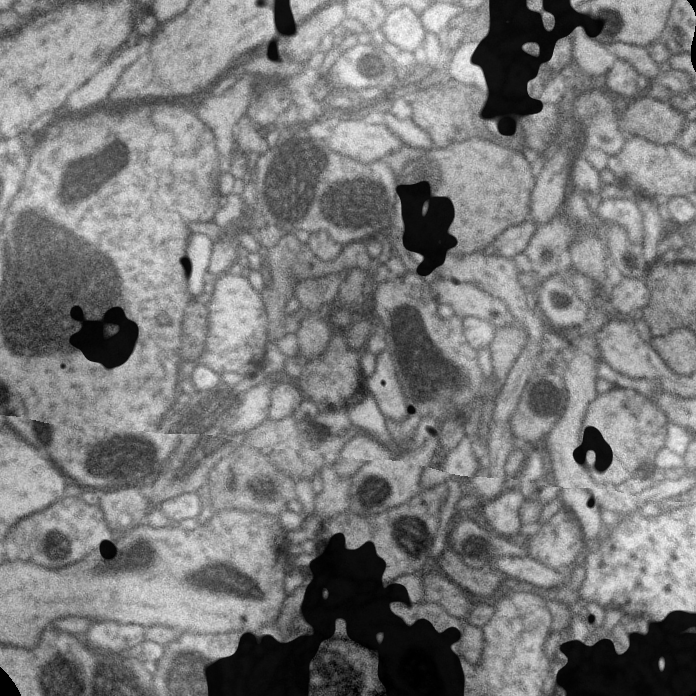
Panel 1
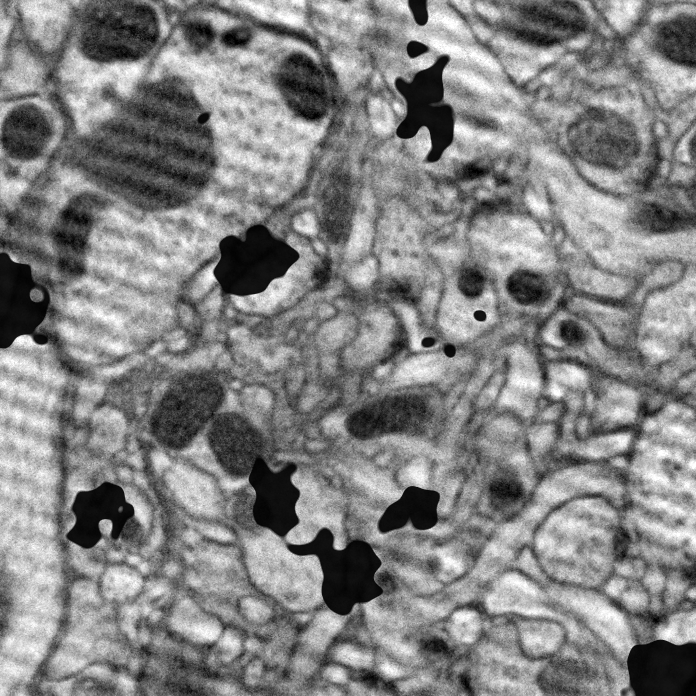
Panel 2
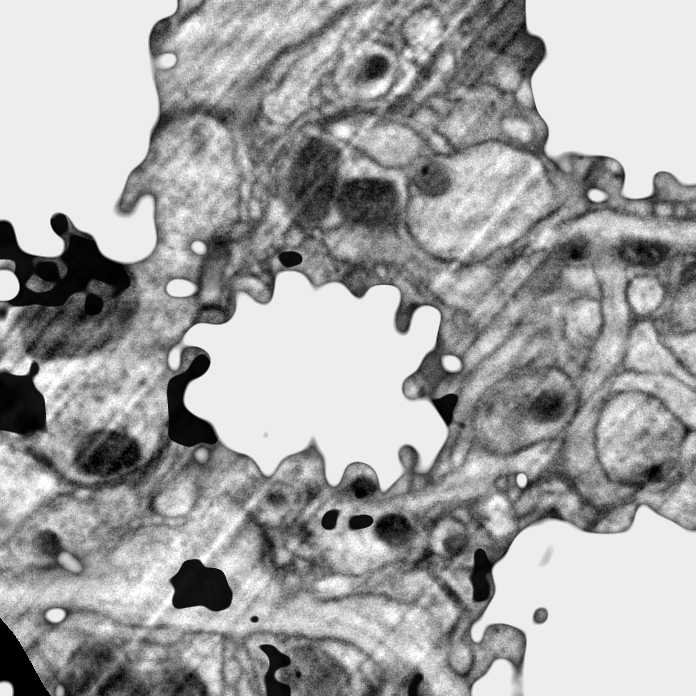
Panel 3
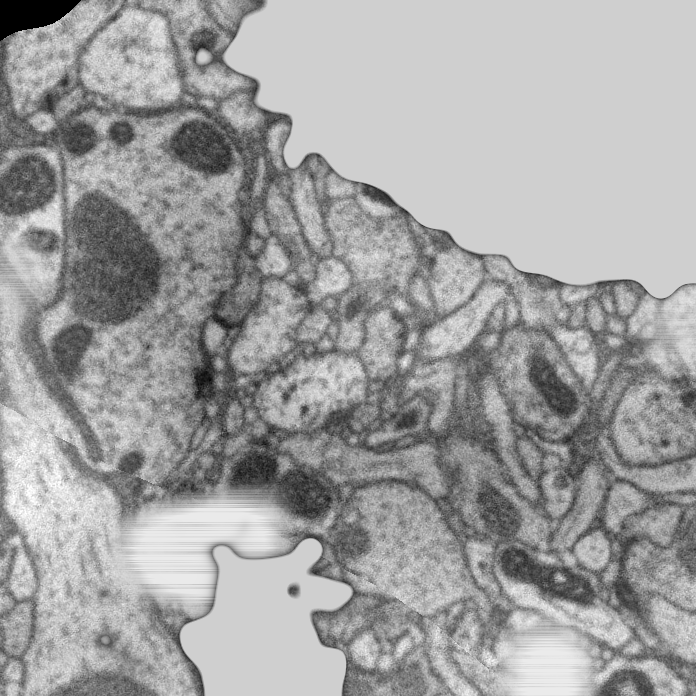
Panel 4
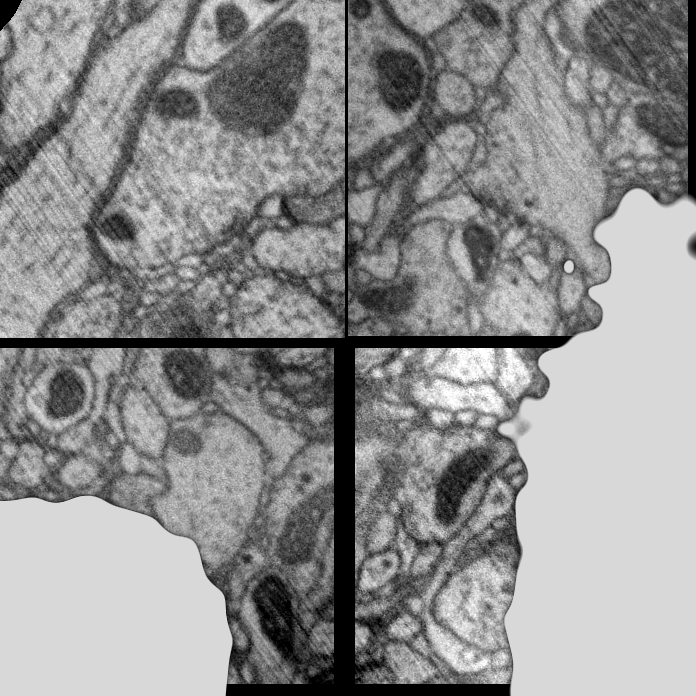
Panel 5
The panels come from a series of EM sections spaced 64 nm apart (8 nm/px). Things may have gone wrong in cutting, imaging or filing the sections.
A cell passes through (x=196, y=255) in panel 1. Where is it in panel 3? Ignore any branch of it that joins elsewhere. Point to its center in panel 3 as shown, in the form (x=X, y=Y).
(x=210, y=292)

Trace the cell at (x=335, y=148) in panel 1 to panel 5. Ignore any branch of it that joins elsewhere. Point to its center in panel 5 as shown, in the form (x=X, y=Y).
(x=146, y=427)

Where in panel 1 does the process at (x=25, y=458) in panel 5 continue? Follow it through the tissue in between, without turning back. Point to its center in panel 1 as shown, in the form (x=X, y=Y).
(x=403, y=26)

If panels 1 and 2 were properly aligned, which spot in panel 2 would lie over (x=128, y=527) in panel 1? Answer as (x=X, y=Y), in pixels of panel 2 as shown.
(x=367, y=54)

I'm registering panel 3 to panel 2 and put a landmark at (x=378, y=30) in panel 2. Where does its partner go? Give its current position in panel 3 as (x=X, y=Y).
(x=98, y=548)

